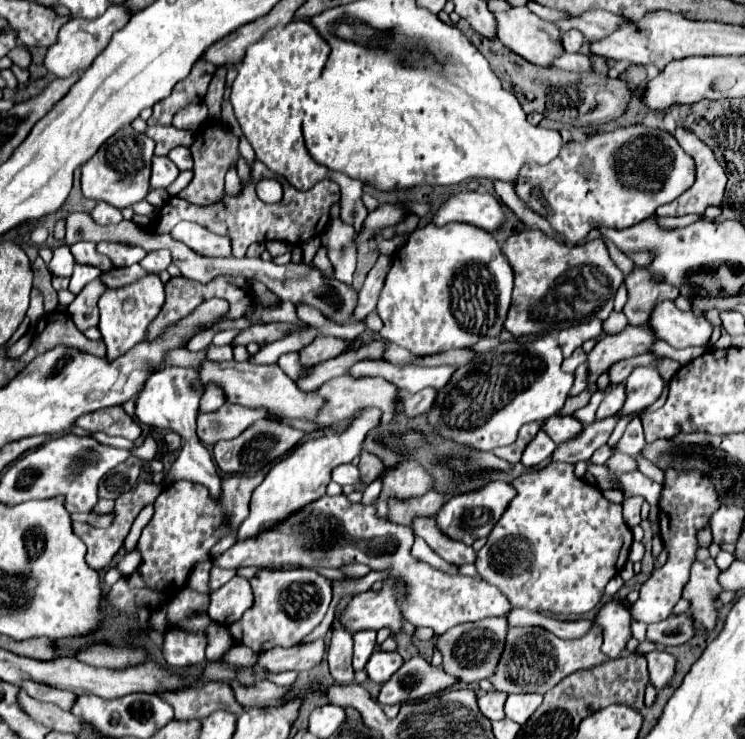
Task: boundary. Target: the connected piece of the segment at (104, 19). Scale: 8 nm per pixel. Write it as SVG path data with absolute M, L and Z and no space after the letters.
M121 3L121 5L111 5L105 11L105 15L101 15L99 19L93 19L93 21L71 19L71 21L67 21L59 31L57 43L53 47L49 47L49 51L45 55L47 71L51 71L57 77L71 77L75 73L83 73L91 65L91 61L97 57L97 53L101 53L105 49L105 45L111 41L113 33L117 29L125 27L131 13L133 13L133 9L125 3Z

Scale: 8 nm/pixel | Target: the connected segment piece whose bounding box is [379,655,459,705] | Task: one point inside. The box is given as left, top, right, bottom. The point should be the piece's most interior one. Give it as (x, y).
(417, 678)

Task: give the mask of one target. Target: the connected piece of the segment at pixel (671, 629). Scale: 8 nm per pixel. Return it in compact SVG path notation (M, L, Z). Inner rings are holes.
M671 615L665 621L647 627L647 641L661 645L681 645L687 643L695 633L693 619L689 615Z

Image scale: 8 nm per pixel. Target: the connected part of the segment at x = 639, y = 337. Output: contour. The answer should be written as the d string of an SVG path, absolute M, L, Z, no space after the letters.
M629 325L627 329L623 329L617 335L607 335L603 337L593 351L587 355L589 361L589 383L597 381L597 377L607 371L613 363L621 361L621 359L629 359L635 355L643 355L649 353L653 343L657 341L657 335L653 333L651 325L639 325L633 327Z

